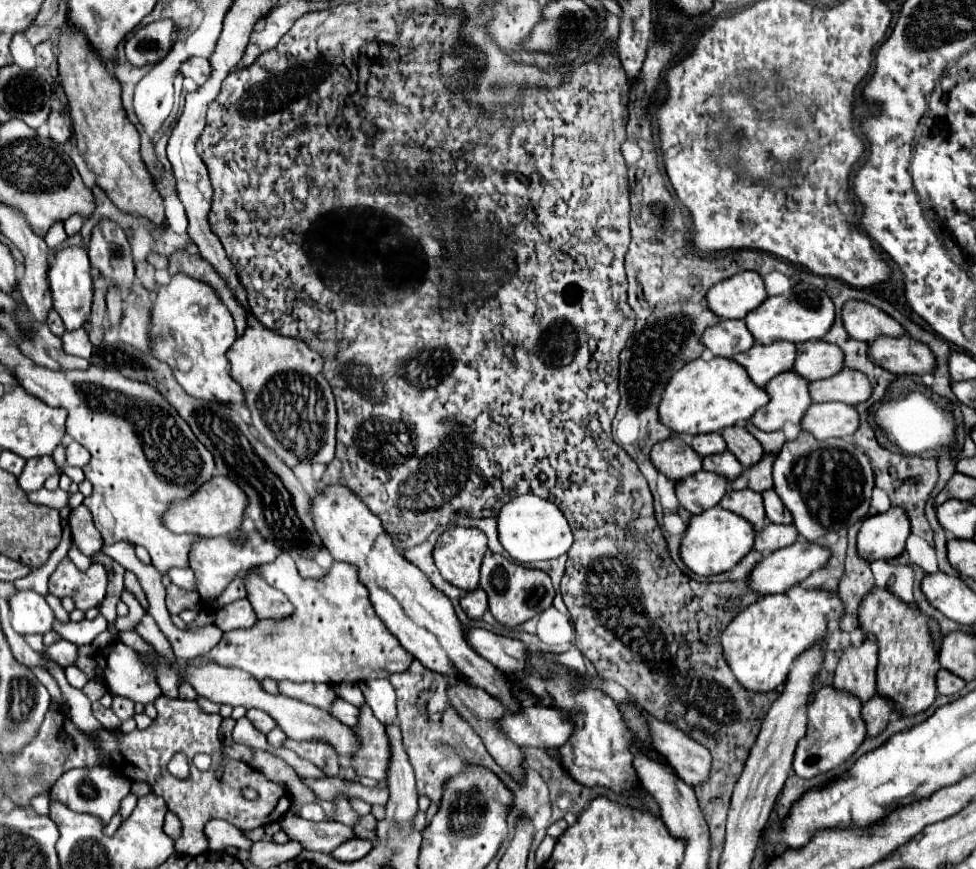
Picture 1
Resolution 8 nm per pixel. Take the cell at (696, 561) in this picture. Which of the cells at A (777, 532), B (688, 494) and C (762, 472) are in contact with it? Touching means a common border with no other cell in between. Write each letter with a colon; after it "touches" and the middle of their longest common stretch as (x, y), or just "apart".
A: touches (754, 540)
B: touches (706, 509)
C: apart

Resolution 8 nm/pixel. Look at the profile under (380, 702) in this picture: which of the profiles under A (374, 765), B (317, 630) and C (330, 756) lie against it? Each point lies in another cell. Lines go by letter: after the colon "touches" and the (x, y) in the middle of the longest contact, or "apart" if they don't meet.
A: touches (374, 714)
B: touches (373, 678)
C: apart

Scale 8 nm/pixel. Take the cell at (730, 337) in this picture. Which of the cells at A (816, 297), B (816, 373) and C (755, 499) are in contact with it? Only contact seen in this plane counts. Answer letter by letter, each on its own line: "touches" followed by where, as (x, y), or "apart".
A: touches (748, 331)
B: apart
C: apart

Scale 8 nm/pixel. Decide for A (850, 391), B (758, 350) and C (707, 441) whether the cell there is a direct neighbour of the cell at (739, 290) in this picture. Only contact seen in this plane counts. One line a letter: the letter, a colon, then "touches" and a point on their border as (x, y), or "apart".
A: apart
B: apart
C: apart

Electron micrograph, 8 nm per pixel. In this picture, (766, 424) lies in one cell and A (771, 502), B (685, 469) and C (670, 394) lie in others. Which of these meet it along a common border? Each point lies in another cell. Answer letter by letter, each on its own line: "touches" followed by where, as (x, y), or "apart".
A: apart
B: apart
C: touches (761, 406)

